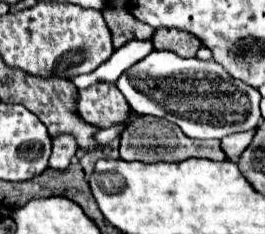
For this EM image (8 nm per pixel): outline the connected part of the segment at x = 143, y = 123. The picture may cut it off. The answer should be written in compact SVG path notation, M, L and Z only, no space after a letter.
M135 116L121 134L121 158L139 160L139 162L181 162L187 158L207 158L207 160L225 160L225 152L219 140L197 140L183 134L179 126L165 118L153 116Z

